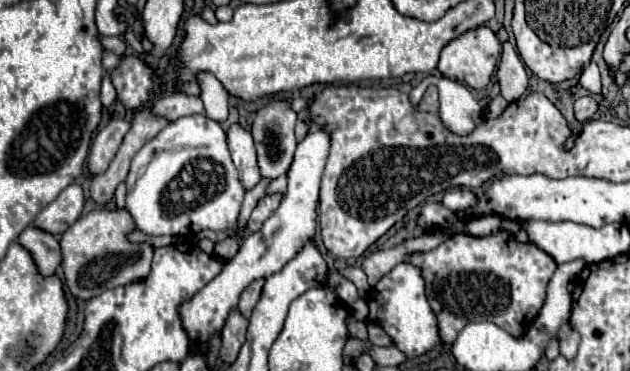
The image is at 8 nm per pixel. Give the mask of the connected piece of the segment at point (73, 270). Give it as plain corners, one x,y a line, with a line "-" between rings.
95,208
65,230
65,234
61,238
63,274
65,274
69,290
77,298
89,300
109,288
117,288
127,282
143,280
149,274
153,246
147,242
139,242
139,244
129,242
127,236
135,228
137,226
125,208
121,208
121,210

